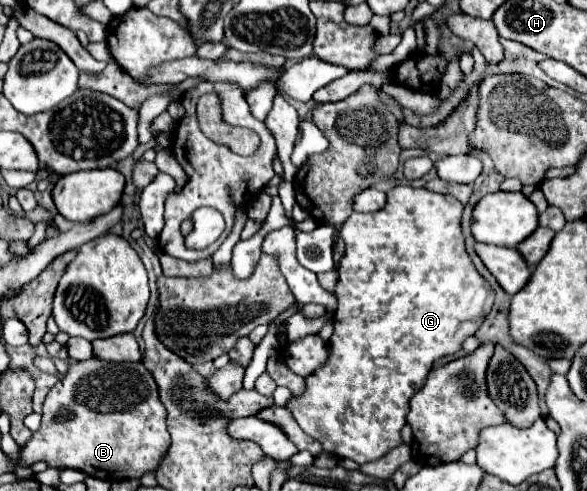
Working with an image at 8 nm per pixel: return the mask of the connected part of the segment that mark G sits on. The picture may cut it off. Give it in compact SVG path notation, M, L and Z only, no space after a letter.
M396 186L386 194L386 206L378 212L370 214L358 214L352 212L352 216L344 222L340 230L340 238L346 244L346 254L342 262L338 264L338 284L336 284L336 298L338 298L338 308L334 312L334 334L330 338L332 352L328 352L328 364L324 368L318 368L312 372L312 376L306 376L306 388L300 396L292 396L286 408L292 412L292 416L298 420L298 426L318 440L326 452L332 452L338 458L350 458L358 464L366 464L372 460L378 460L386 456L390 450L402 446L402 436L400 430L406 424L408 408L410 408L410 398L424 386L426 374L430 372L432 364L444 356L450 356L460 350L462 342L472 336L478 326L482 324L484 316L490 312L492 302L494 302L494 292L486 284L486 280L476 272L474 264L470 262L466 250L464 250L464 236L460 230L460 216L462 216L462 204L452 196L452 194L436 194L424 188L412 188L412 186Z

